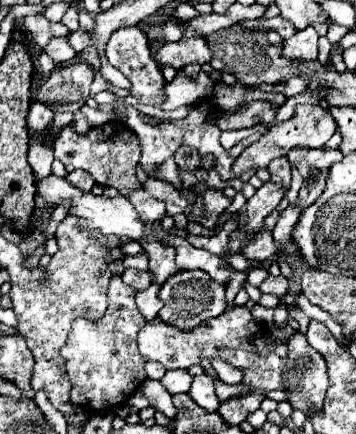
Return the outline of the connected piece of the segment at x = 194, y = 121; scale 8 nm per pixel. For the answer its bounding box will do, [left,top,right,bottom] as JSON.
[113,99,259,181]

